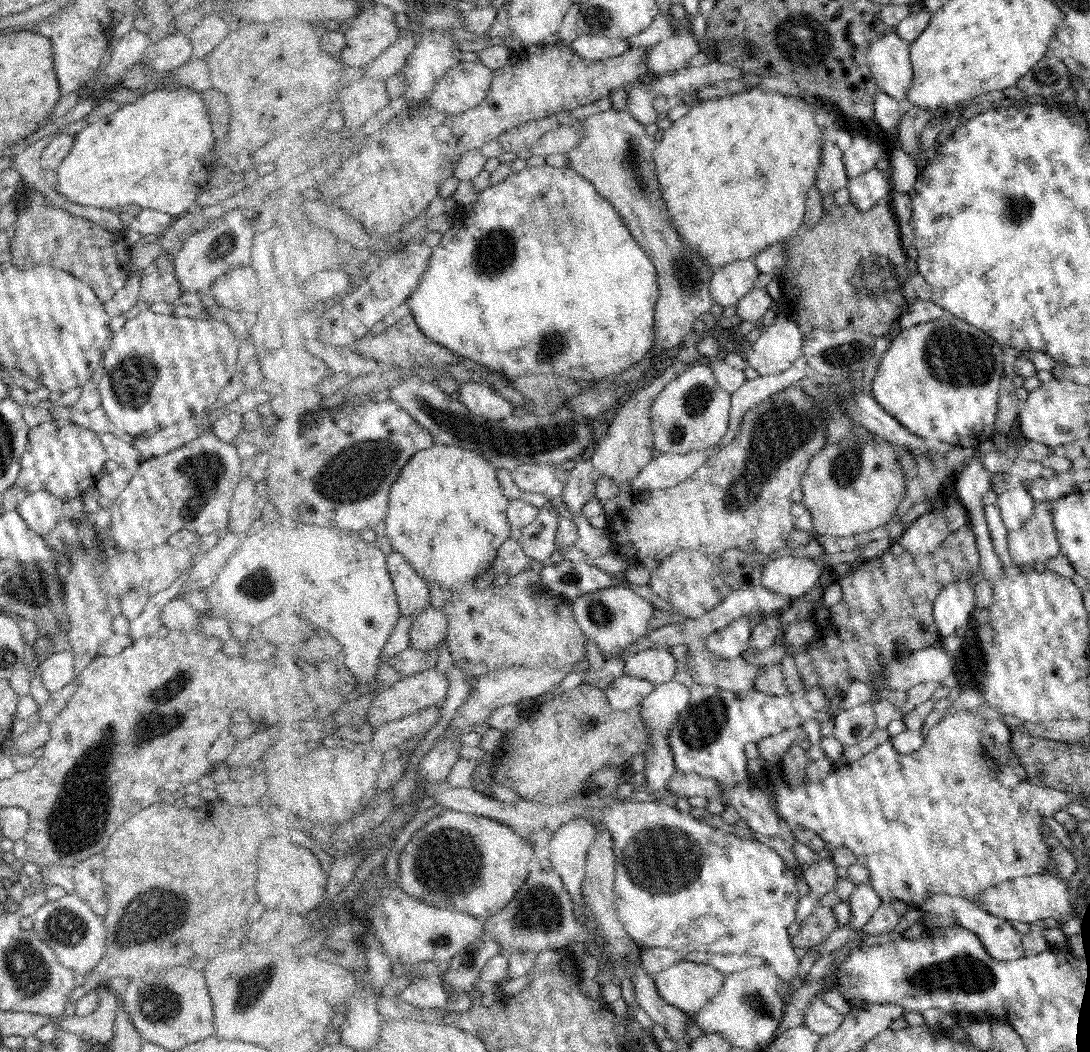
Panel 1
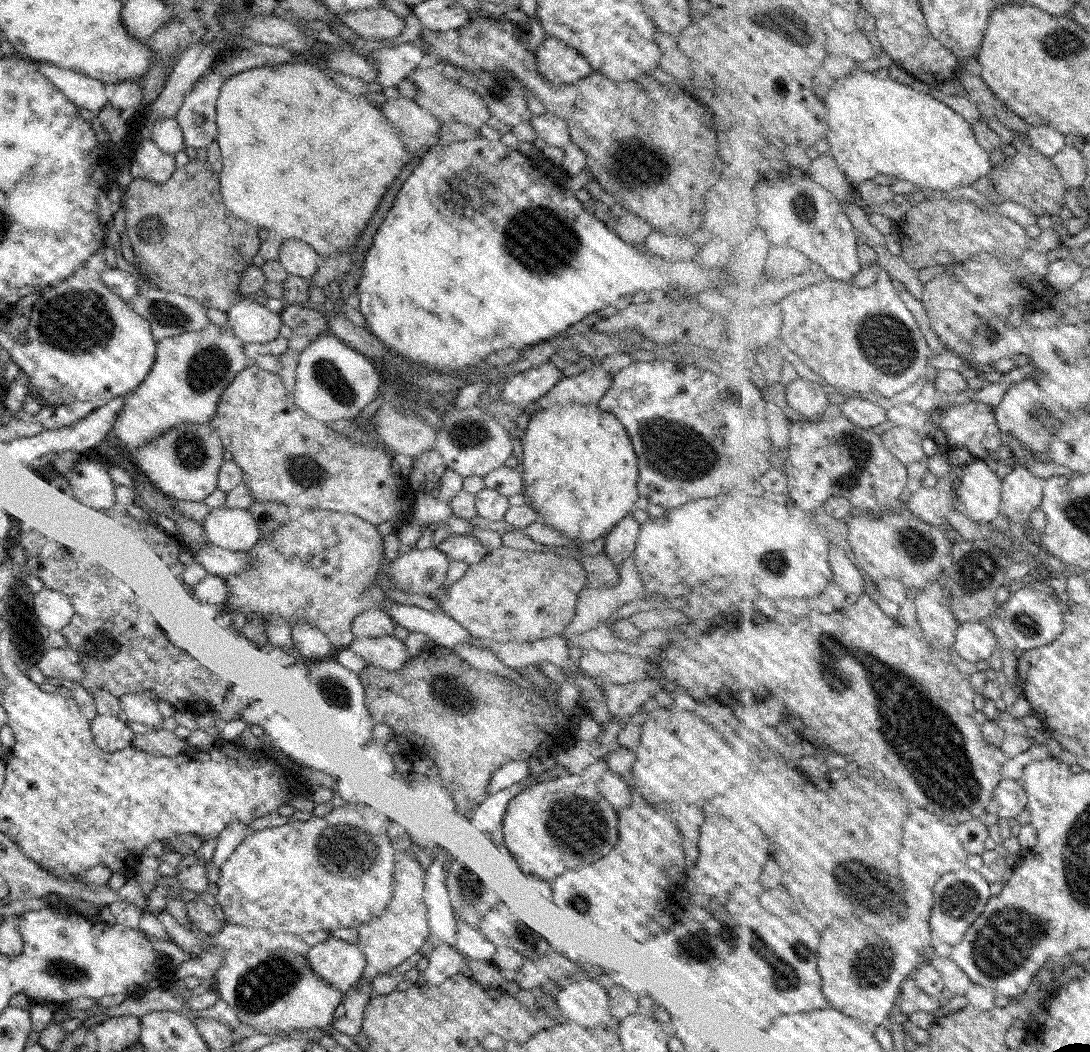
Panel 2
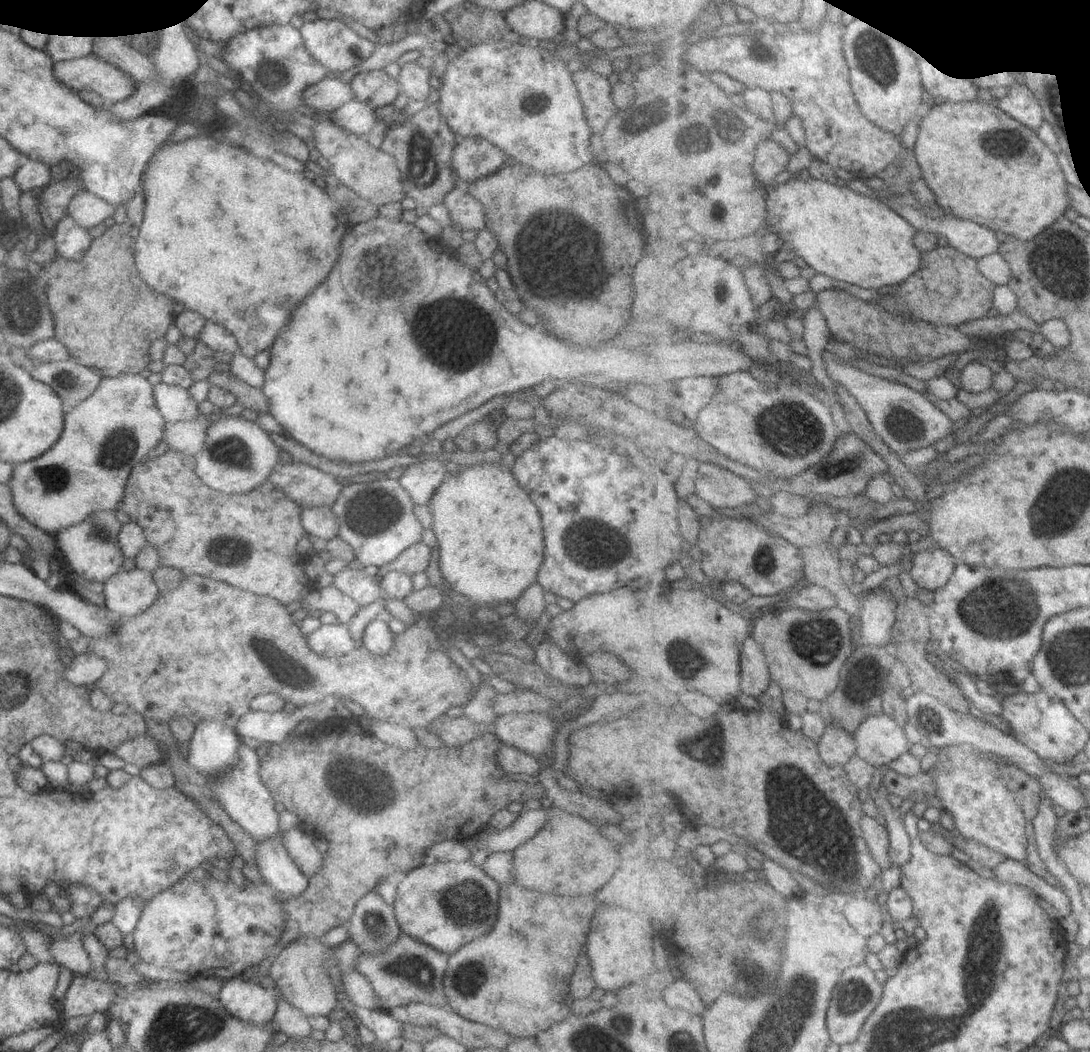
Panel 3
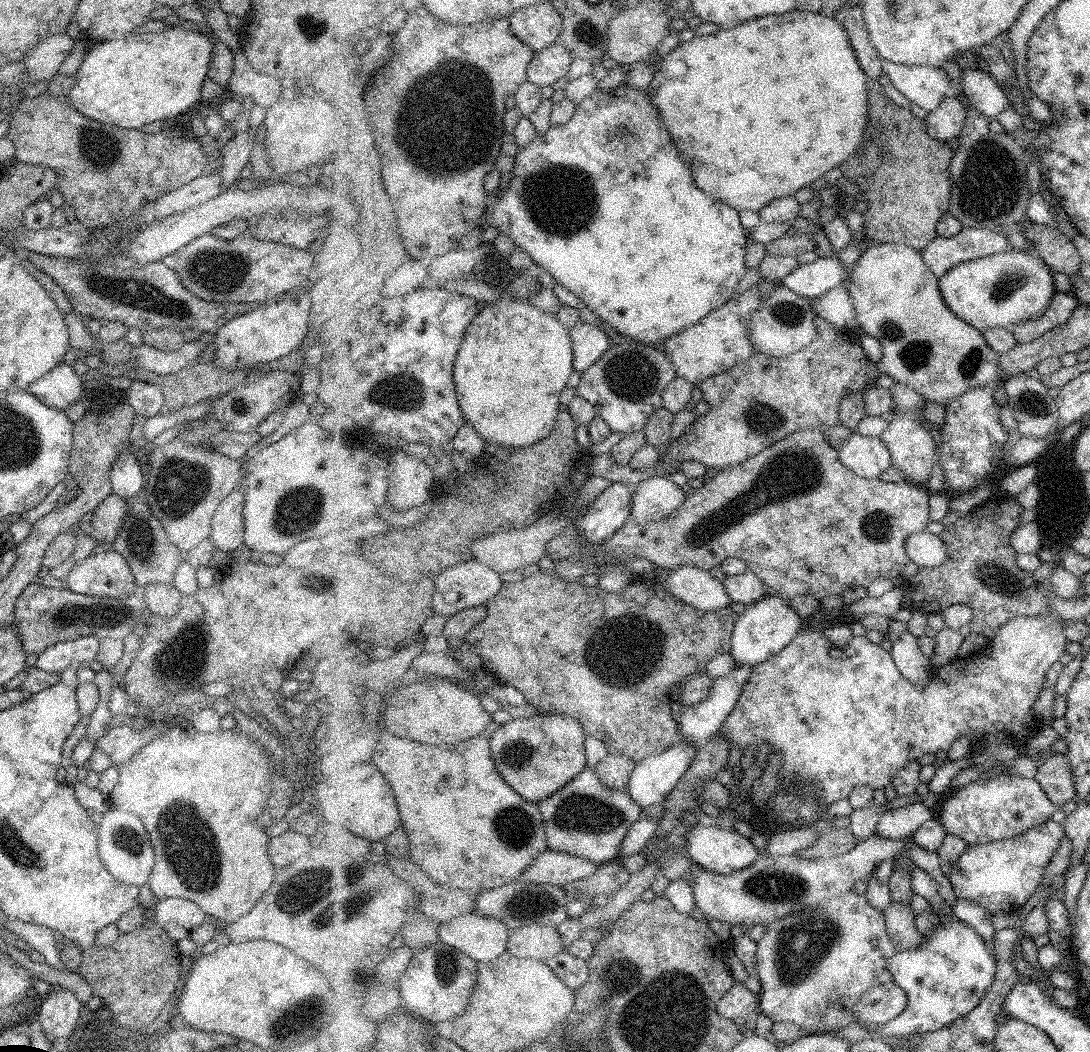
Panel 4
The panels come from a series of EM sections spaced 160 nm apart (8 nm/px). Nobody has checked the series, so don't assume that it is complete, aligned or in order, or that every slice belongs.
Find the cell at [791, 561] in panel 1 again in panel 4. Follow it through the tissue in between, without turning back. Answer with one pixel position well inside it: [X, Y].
[868, 457]

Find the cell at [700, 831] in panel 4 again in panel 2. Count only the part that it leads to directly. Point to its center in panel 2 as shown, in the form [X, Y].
[339, 964]

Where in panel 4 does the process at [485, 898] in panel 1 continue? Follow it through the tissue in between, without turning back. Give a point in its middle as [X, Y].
[538, 755]

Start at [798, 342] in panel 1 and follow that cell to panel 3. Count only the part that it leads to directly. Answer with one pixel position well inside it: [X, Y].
[174, 404]

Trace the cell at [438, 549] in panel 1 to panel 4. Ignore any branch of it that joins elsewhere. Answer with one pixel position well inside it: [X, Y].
[514, 358]

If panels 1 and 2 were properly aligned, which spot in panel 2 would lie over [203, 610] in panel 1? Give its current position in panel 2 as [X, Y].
[827, 582]

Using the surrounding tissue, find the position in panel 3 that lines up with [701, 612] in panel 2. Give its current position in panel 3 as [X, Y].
[605, 703]

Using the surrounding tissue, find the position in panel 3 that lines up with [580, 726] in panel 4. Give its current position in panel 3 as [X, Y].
[400, 868]

